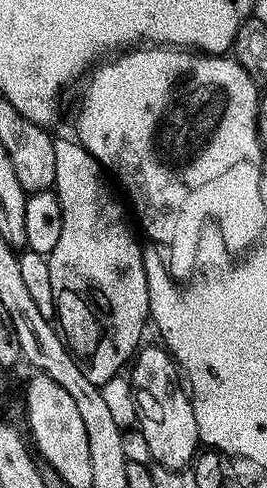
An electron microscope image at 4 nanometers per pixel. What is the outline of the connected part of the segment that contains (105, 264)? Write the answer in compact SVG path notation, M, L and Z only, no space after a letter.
M57 136L53 143L56 158L53 186L62 211L62 235L58 235L54 251L47 254L50 287L54 287L55 320L58 322L59 334L85 375L119 374L141 348L140 336L144 333L144 324L147 326L150 321L150 291L144 266L146 253L140 250L124 218L125 206L120 206L112 194L113 186L105 170L79 141L68 137Z

